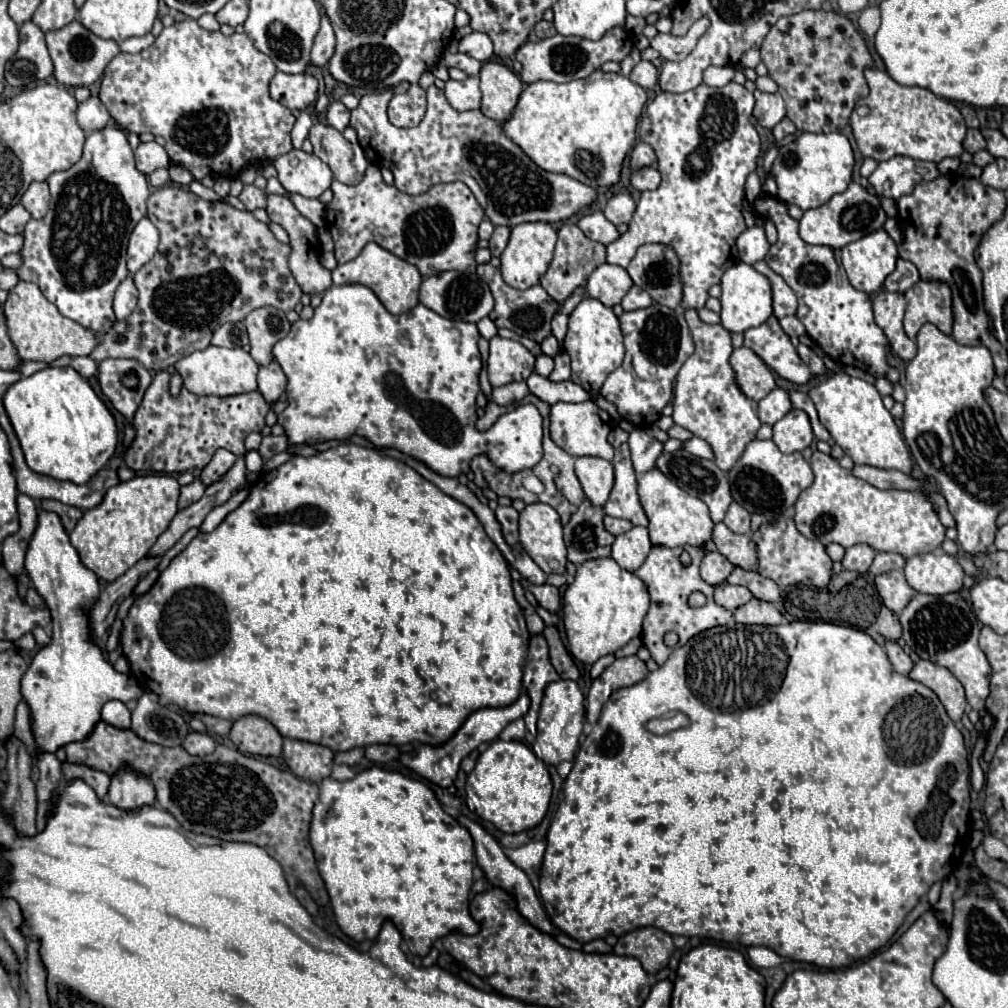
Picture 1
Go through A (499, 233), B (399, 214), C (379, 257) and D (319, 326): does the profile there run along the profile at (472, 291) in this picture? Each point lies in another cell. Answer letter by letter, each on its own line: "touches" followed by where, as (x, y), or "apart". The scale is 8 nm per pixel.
A: apart
B: touches (449, 270)
C: touches (418, 290)
D: touches (445, 316)

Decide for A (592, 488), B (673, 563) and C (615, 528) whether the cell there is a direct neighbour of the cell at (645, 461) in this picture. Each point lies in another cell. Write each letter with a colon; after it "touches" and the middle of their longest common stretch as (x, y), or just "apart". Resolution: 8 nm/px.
A: apart
B: apart
C: apart

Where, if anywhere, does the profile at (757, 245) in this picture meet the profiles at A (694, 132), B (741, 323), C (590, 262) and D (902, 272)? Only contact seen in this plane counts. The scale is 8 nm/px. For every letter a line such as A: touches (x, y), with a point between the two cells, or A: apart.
A: touches (736, 245)
B: touches (745, 262)
C: apart
D: apart

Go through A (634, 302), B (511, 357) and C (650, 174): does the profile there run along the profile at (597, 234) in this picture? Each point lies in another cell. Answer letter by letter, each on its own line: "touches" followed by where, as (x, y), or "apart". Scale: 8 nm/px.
A: apart
B: apart
C: apart

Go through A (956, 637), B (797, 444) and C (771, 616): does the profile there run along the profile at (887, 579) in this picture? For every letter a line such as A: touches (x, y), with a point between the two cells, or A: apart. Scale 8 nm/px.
A: touches (907, 603)
B: apart
C: apart

